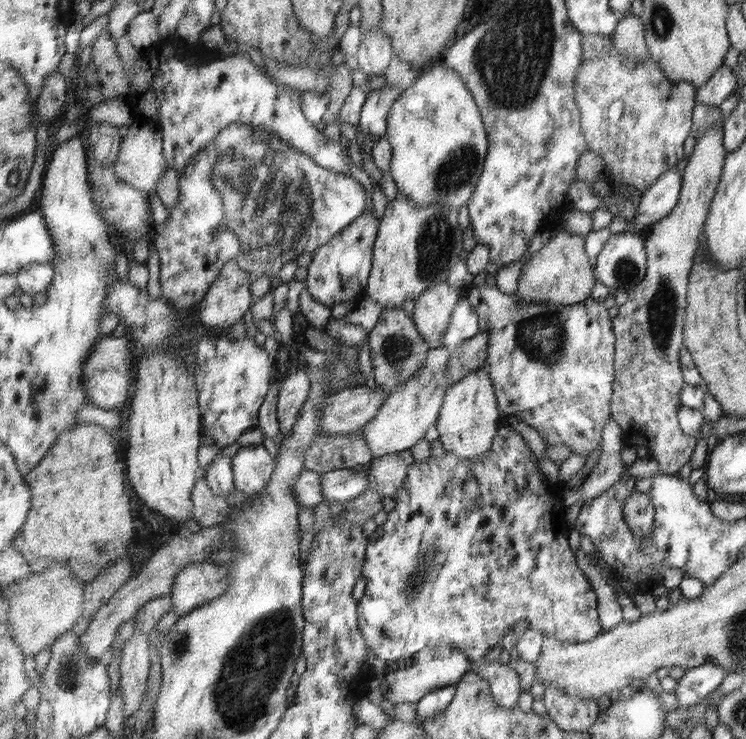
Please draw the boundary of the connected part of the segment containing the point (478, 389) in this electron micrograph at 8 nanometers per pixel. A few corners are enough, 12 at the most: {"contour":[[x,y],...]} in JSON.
{"contour":[[490,372],[446,390],[436,424],[445,450],[482,460],[501,413]]}

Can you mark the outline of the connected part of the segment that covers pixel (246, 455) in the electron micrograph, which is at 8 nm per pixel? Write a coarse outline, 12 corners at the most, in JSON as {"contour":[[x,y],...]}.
{"contour":[[263,445],[232,458],[234,485],[264,492],[277,463]]}

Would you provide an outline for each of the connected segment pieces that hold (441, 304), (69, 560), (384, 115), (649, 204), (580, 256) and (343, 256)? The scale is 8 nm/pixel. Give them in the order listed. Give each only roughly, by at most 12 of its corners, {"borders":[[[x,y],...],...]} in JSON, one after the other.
{"borders":[[[446,280],[415,300],[412,317],[431,349],[444,346],[463,294]],[[78,424],[25,476],[32,572],[86,585],[135,536],[126,461]],[[399,88],[373,90],[358,129],[375,140],[386,136]],[[675,167],[639,202],[633,225],[645,234],[681,200],[683,174]],[[569,231],[527,260],[523,304],[580,304],[593,275],[586,238]],[[372,209],[314,252],[305,279],[332,308],[364,297],[380,224]]]}

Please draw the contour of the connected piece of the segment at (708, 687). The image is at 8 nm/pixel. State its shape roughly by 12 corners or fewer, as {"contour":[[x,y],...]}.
{"contour":[[709,661],[687,669],[674,690],[678,710],[703,703],[730,674]]}

